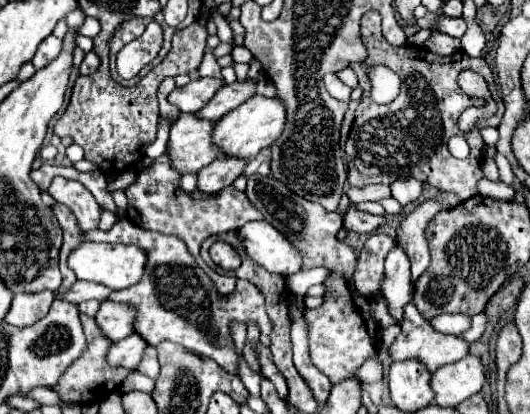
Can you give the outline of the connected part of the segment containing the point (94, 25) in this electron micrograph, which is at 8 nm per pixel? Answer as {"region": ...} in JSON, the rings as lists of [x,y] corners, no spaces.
{"region":[[[88,18],[80,28],[80,34],[88,36],[88,38],[96,38],[98,32],[100,32],[100,22],[96,18]]]}

